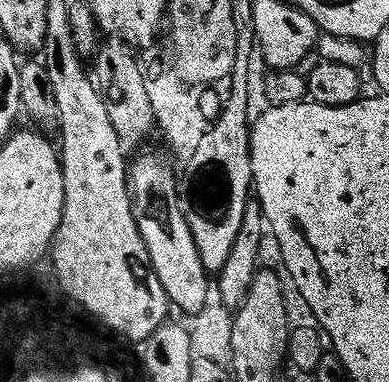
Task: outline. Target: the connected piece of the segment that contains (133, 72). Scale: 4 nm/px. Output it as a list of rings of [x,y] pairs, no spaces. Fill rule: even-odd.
[[[110,38],[99,47],[93,57],[92,76],[102,93],[102,101],[108,106],[108,118],[112,118],[112,126],[116,126],[116,134],[123,148],[138,148],[150,135],[156,132],[156,123],[152,110],[151,99],[144,86],[143,65],[134,57],[129,43],[121,38]]]

